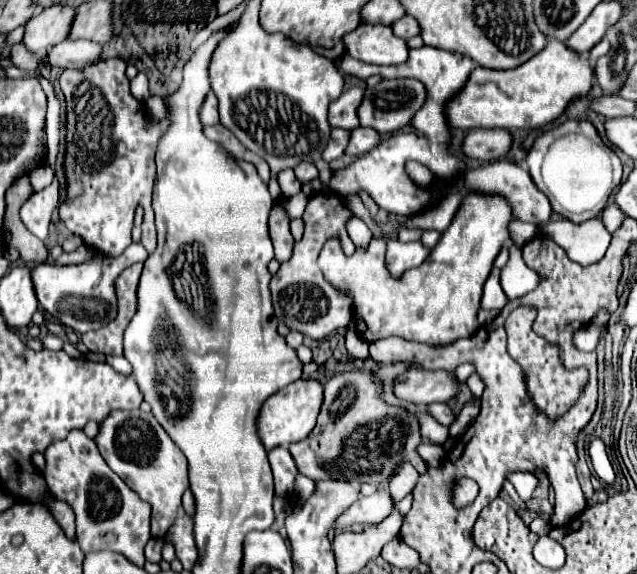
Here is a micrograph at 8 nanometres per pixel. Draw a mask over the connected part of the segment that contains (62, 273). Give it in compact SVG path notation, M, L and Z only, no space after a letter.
M132 243L116 259L92 257L90 261L80 265L40 263L32 269L32 285L36 291L38 305L42 311L54 315L62 325L74 329L76 333L100 329L110 319L116 317L116 295L114 295L116 277L122 273L122 269L130 267L136 261L144 261L146 257L148 257L146 249L140 243Z

